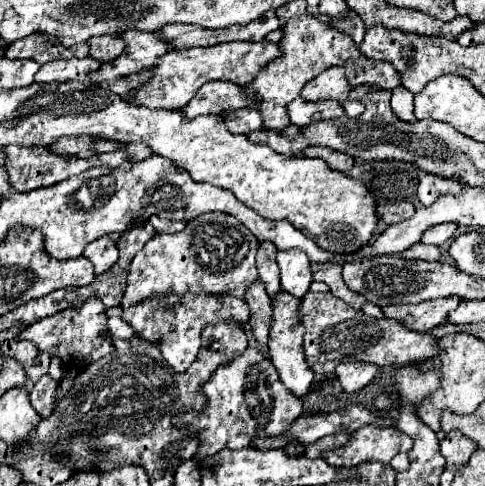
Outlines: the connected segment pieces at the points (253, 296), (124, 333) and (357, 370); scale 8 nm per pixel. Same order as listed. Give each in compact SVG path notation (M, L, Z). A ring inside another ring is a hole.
M257 280L253 284L253 290L249 290L249 298L245 298L251 310L251 318L249 318L249 326L251 332L255 336L255 340L265 346L269 342L269 330L271 330L271 322L273 322L273 306L269 302L269 296L265 294L265 288L261 286L261 282Z
M109 318L107 326L109 326L109 334L113 338L131 338L135 334L135 330L123 318Z
M343 362L337 366L335 374L345 392L357 392L373 380L377 370L379 368L375 364L367 362Z

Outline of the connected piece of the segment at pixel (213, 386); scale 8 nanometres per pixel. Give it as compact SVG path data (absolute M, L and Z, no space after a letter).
M247 348L243 354L235 354L229 364L217 368L213 376L203 384L207 396L207 408L201 414L179 414L177 426L189 426L201 440L197 456L213 456L223 448L247 448L255 438L269 438L283 434L303 412L303 404L293 396L277 376L275 366L257 350Z

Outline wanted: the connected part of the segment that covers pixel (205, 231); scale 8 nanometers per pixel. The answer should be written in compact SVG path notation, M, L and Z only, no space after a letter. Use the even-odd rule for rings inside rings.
M223 212L201 214L177 234L155 234L131 260L121 308L127 310L147 300L165 300L169 294L179 298L187 294L245 298L247 288L257 280L257 248L257 238L237 218Z

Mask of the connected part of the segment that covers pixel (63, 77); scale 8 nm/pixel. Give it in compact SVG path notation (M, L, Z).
M71 58L71 60L53 60L35 74L37 84L45 82L87 82L89 76L101 66L95 58Z

